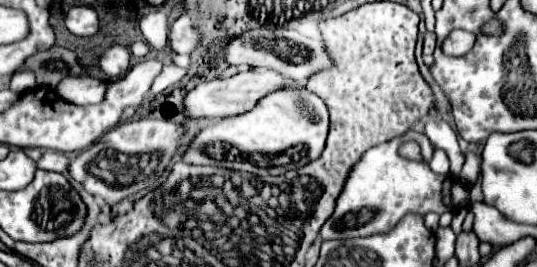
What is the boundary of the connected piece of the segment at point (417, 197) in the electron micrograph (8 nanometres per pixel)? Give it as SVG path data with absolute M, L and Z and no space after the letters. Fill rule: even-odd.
M408 131L402 137L386 141L382 145L372 147L366 155L354 165L350 171L350 179L344 185L342 195L336 201L336 211L320 229L322 239L354 239L354 237L370 237L380 235L384 231L392 231L400 223L400 219L408 213L446 213L456 211L452 203L452 179L442 177L430 169L432 159L432 143L426 135ZM406 141L416 141L422 151L422 161L410 161L398 153L400 145Z

